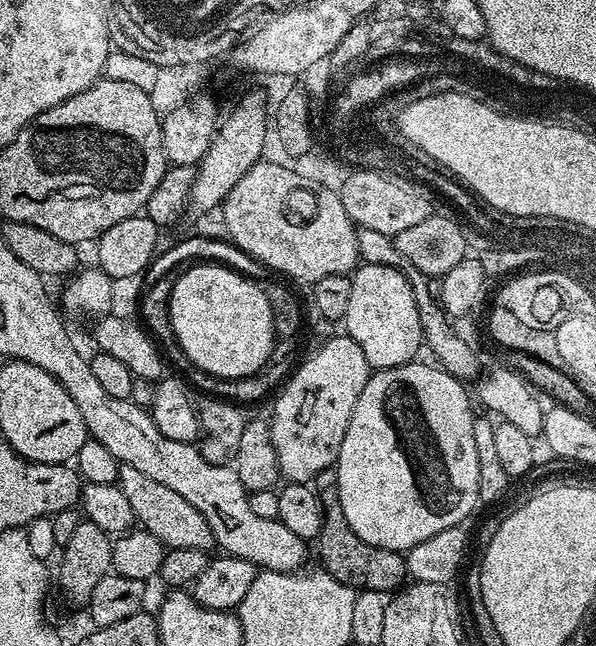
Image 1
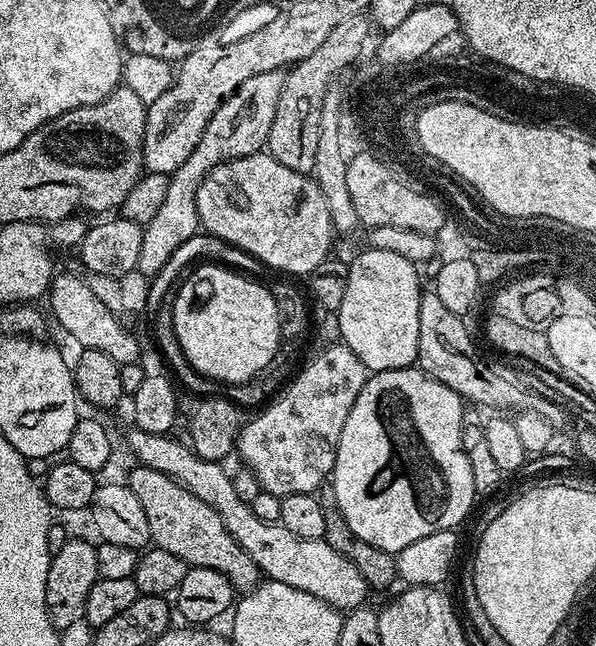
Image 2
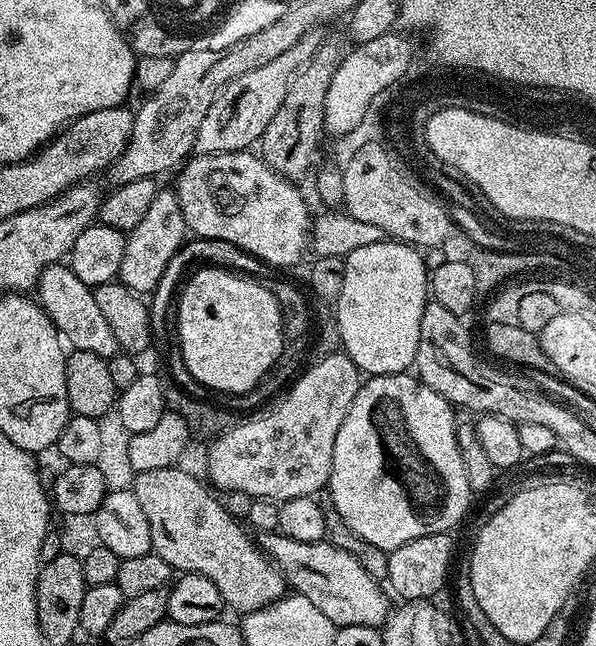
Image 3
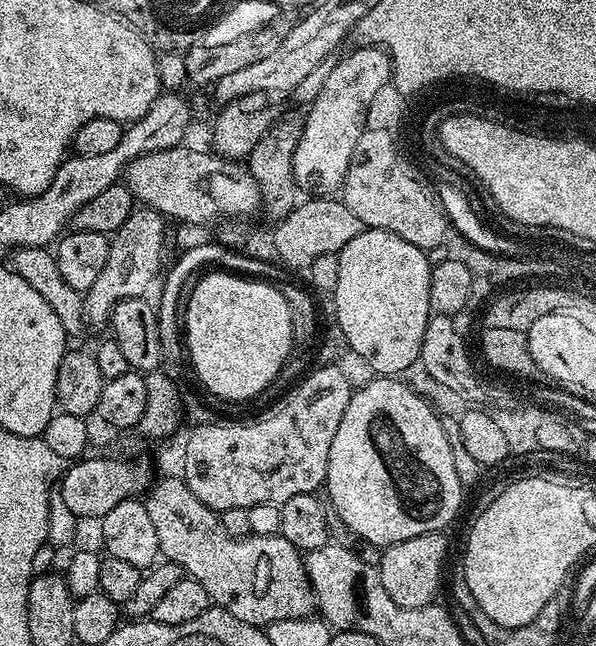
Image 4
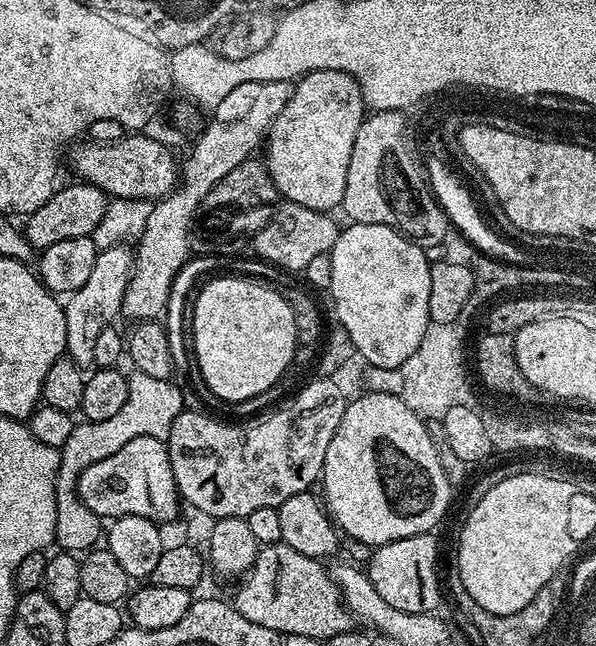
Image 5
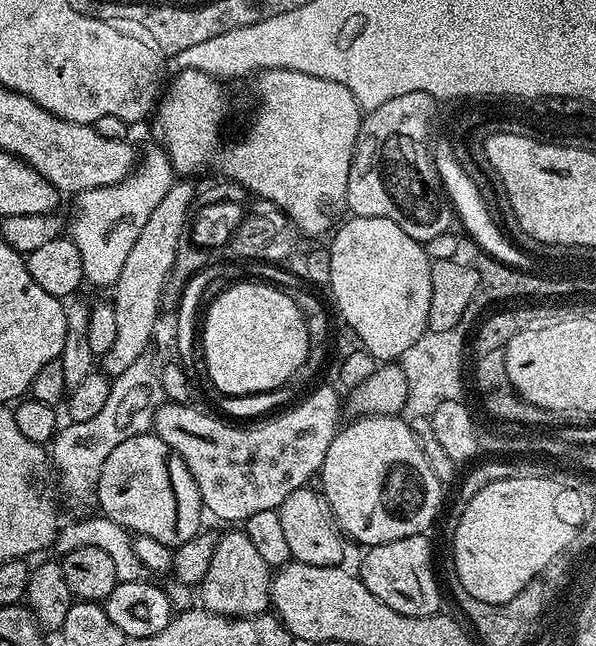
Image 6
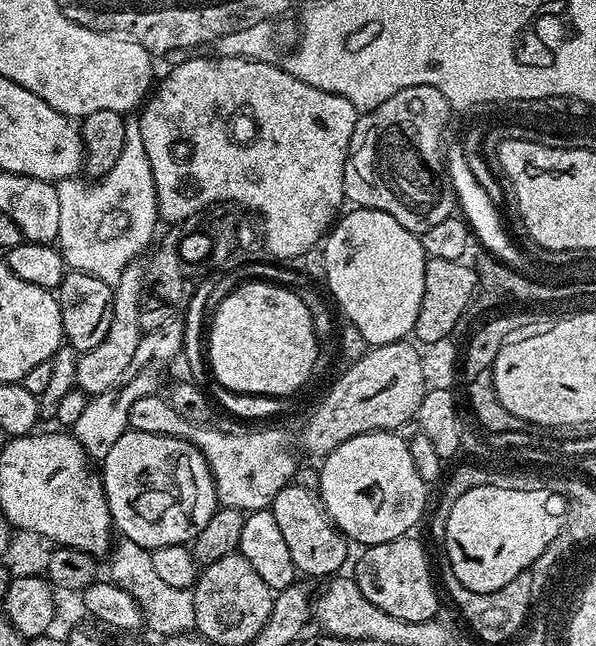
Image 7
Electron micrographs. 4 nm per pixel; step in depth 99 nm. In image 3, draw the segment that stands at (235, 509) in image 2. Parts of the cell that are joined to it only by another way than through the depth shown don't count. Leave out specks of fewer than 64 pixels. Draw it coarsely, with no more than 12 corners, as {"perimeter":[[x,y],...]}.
{"perimeter":[[261,532],[291,591],[337,626],[380,628],[381,581],[330,542]]}

